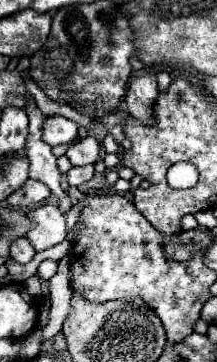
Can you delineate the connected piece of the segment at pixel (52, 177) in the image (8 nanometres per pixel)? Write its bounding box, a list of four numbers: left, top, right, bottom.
[24,104,72,212]

